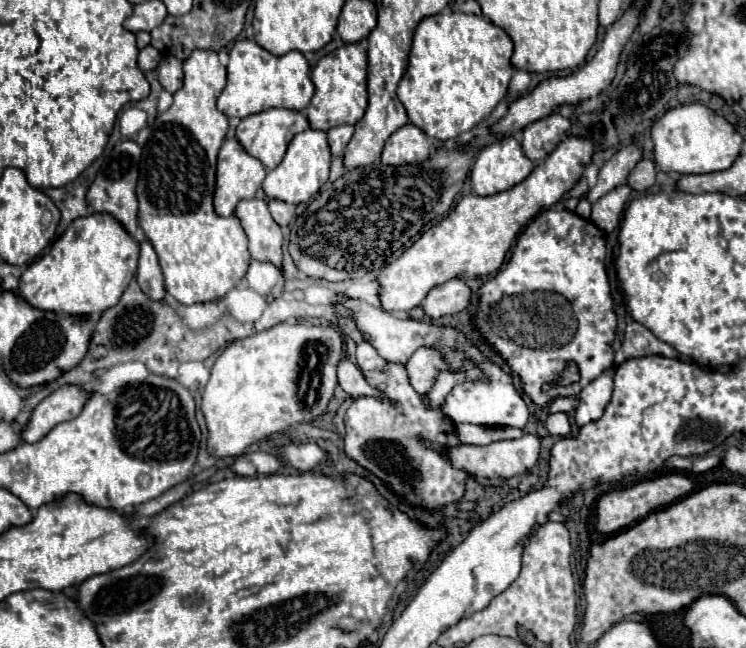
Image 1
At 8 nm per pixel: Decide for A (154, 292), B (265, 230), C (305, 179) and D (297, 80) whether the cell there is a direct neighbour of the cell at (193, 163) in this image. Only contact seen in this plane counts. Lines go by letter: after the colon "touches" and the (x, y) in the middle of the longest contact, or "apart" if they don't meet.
A: touches (158, 262)
B: touches (245, 235)
C: apart
D: touches (219, 96)

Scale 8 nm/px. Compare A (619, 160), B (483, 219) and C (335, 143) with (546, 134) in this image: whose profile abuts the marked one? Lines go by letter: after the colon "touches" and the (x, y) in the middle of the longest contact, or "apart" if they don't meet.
A: apart
B: touches (554, 149)
C: apart

